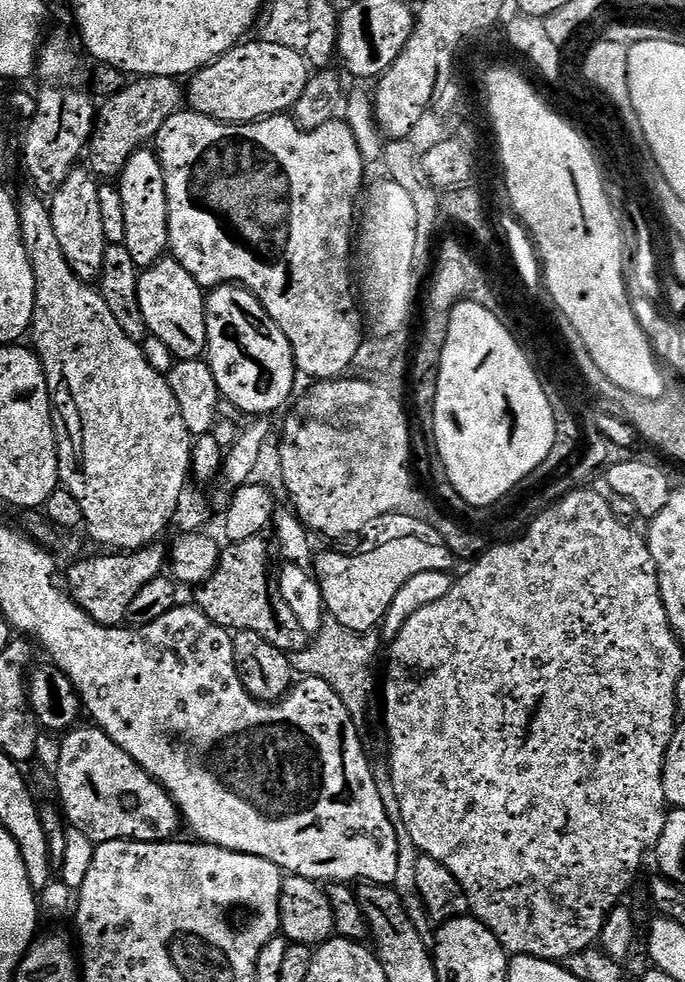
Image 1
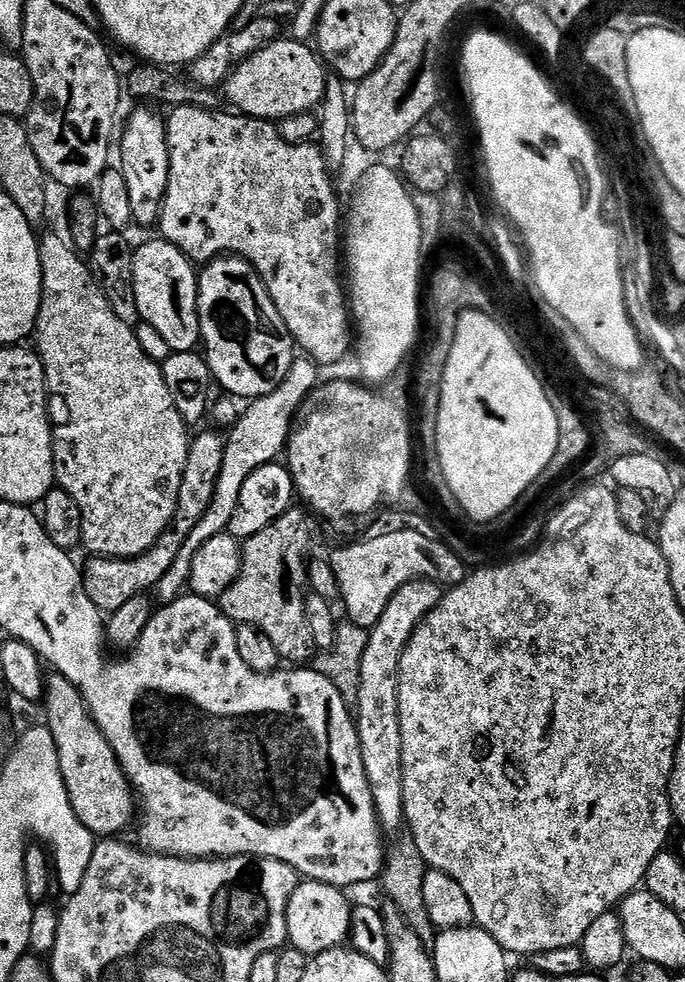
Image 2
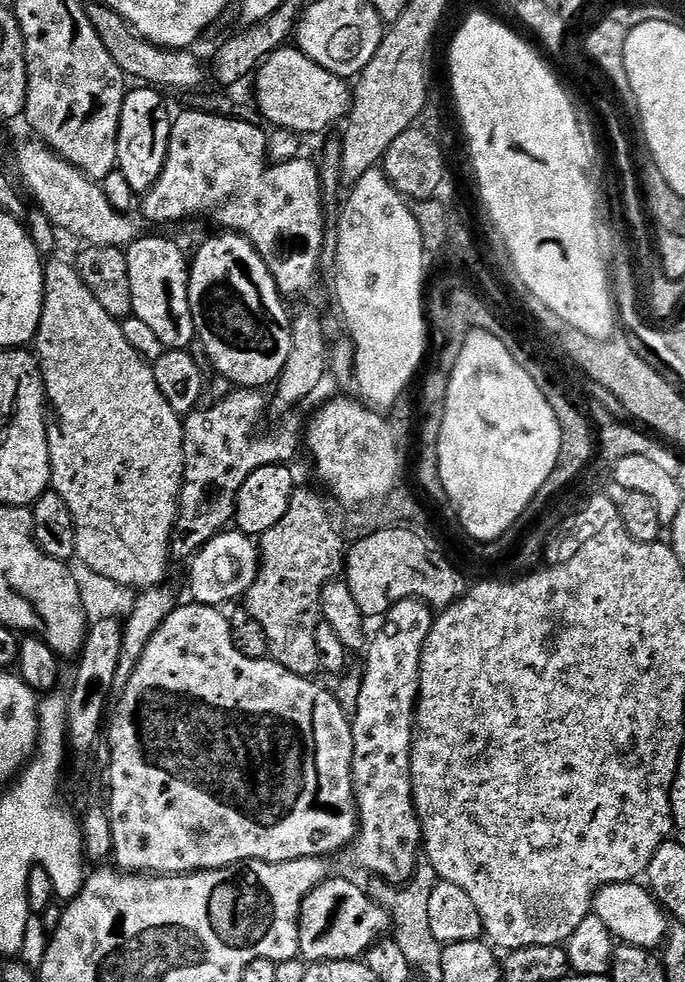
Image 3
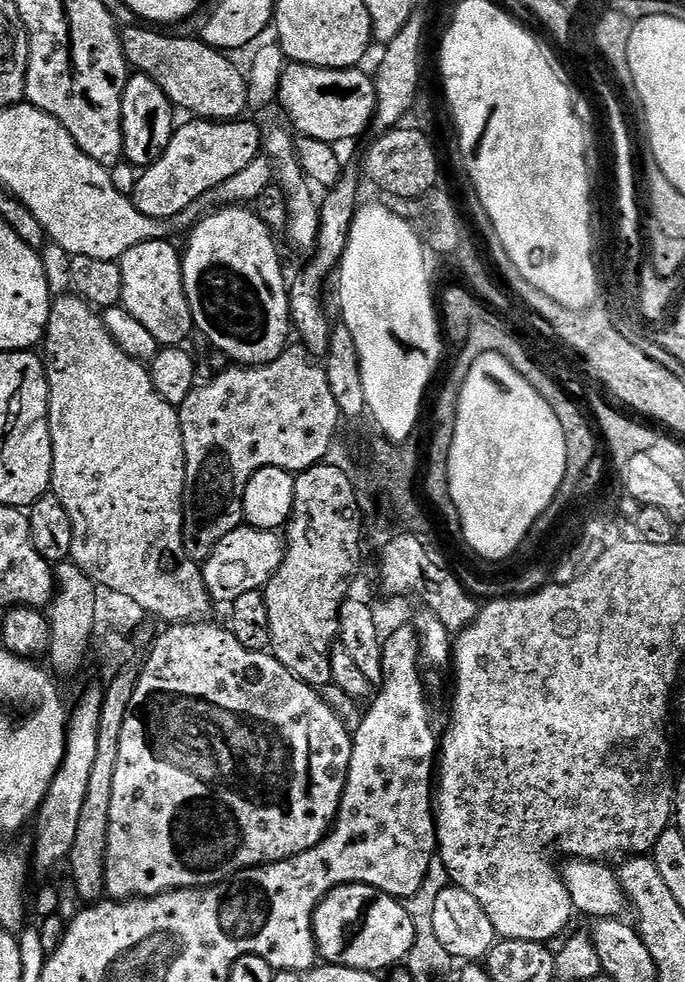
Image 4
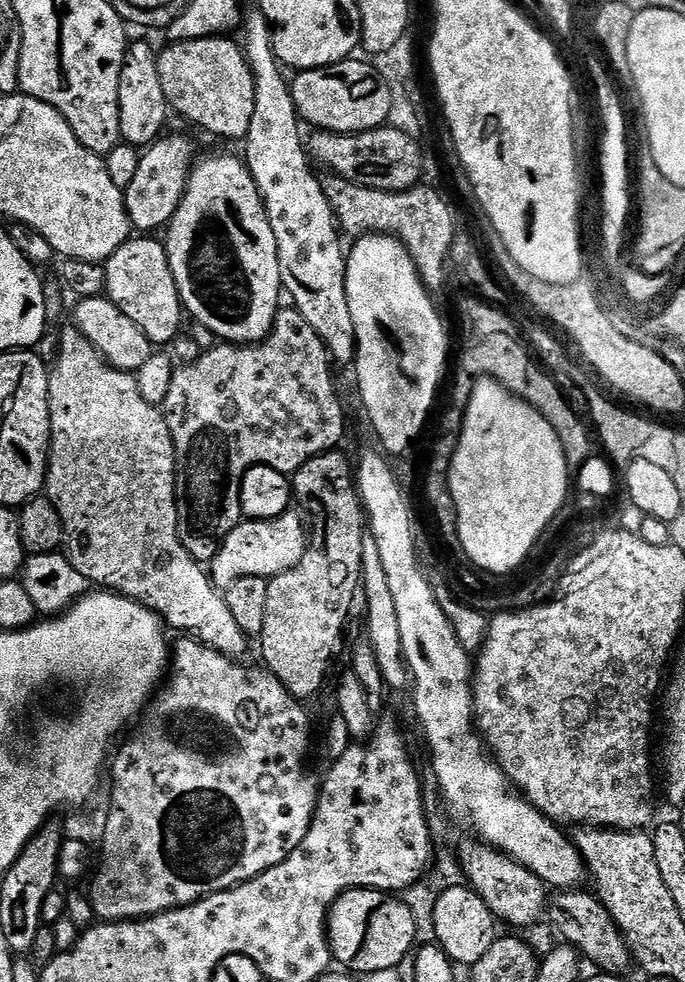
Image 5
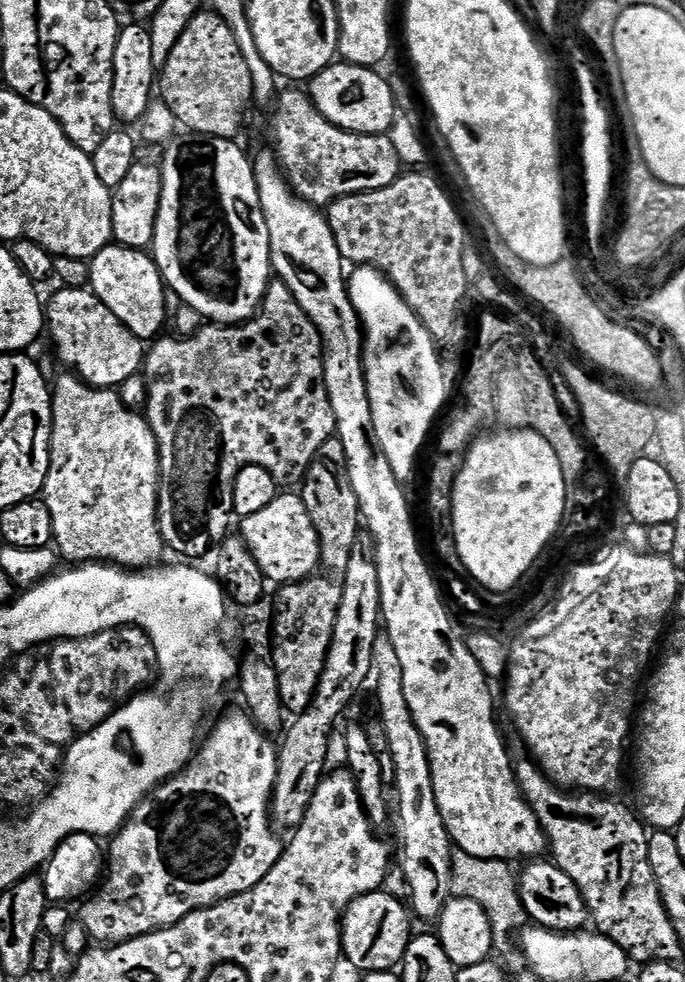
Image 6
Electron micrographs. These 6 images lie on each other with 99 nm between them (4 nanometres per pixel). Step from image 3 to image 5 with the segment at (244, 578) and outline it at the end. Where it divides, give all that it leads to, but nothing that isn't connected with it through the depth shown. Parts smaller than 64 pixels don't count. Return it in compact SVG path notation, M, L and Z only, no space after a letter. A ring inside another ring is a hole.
M289 510L269 520L245 519L237 524L232 533L224 537L218 554L210 561L210 579L213 585L223 590L247 576L271 578L289 572L304 557L310 544L309 537L308 540L304 537L303 522L305 523L295 511Z

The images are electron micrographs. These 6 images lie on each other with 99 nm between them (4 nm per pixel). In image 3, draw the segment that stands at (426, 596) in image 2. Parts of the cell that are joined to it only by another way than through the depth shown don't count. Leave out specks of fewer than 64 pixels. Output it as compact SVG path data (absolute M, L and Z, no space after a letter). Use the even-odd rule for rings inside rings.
M419 598L402 600L394 605L387 615L383 617L384 625L376 637L371 637L367 645L366 657L368 661L364 664L361 675L361 696L358 698L357 713L351 718L352 741L354 742L354 758L352 759L352 787L356 789L356 810L358 813L358 831L356 839L350 845L352 860L360 868L369 868L373 877L381 881L388 881L390 884L401 885L407 883L412 876L416 875L418 861L422 856L422 837L420 835L420 819L416 813L416 803L412 797L412 741L416 735L416 701L420 695L420 659L426 638L432 629L434 612L431 607Z

